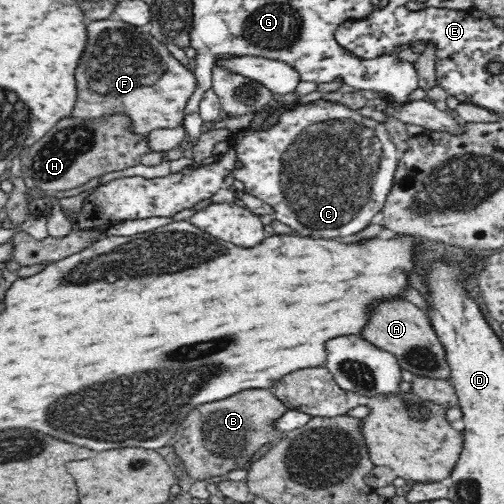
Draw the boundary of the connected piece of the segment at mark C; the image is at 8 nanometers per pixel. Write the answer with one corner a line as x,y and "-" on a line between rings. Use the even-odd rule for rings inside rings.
322,98
309,103
294,101
287,107
278,106
273,103
271,107
265,110
254,112
249,125
237,132
232,132
227,138
227,142
229,146
233,148
236,154
236,160
240,162
238,167
232,169
232,178
234,178
234,180
240,180
240,182
244,184
245,192
270,205
274,209
276,220
288,225
292,230
300,232
302,236
320,236
320,238
355,236
378,219
382,206
386,204
386,198
388,198
388,194
390,194
389,190
392,186
394,171
396,170
396,165
400,157
400,153
396,151
394,142
390,140
390,134
386,131
384,123
362,117
358,113
358,110
352,110
341,101
332,102
-
274,112
277,114
276,123
268,127
266,120
268,120

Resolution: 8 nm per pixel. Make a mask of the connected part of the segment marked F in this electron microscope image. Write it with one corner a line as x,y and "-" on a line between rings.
115,17
86,24
86,50
76,66
74,80
78,94
70,111
70,118
88,122
123,114
129,118
129,132
146,137
152,130
178,128
182,125
187,102
197,87
193,71
182,67
172,57
166,45
158,42
149,32
144,31
143,27
132,26

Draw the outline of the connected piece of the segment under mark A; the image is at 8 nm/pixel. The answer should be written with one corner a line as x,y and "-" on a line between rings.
388,298
378,300
368,314
366,328
362,328
362,338
370,343
392,353
404,370
409,370
415,377
449,378
449,366
445,359
445,352
430,329
429,318
424,310
414,306
404,298

